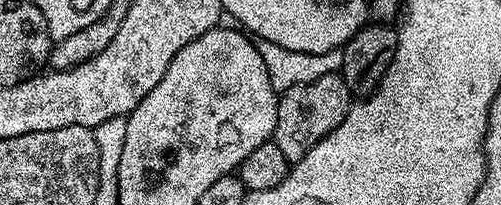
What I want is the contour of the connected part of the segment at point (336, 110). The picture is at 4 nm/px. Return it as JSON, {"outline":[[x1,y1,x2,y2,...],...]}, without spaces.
{"outline":[[340,72,328,73,311,83,296,85,284,90,277,99,277,118,272,140,283,151,283,155,295,163,310,147,327,137,347,115,351,94]]}

